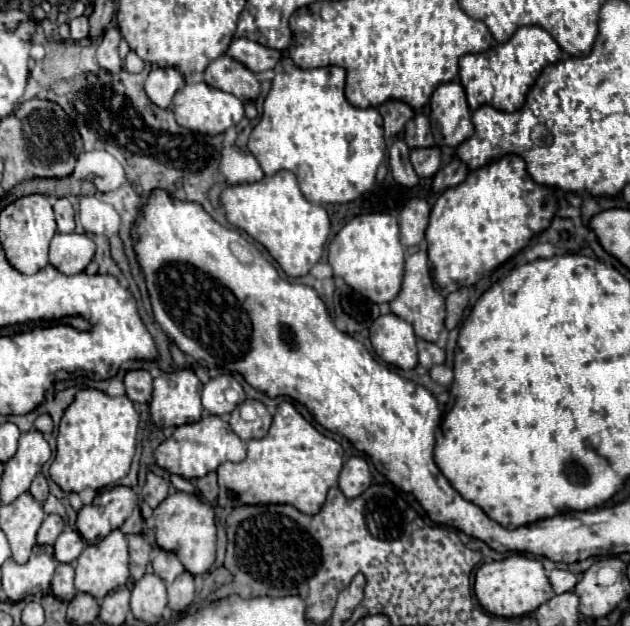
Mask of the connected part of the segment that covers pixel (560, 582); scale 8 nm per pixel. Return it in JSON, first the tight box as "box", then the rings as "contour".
{"box":[550,569,578,593],"contour":[[[560,569],[550,571],[550,585],[552,585],[554,593],[572,591],[576,583],[578,583],[578,579],[576,579],[576,575],[570,573],[570,571],[560,571]]]}

